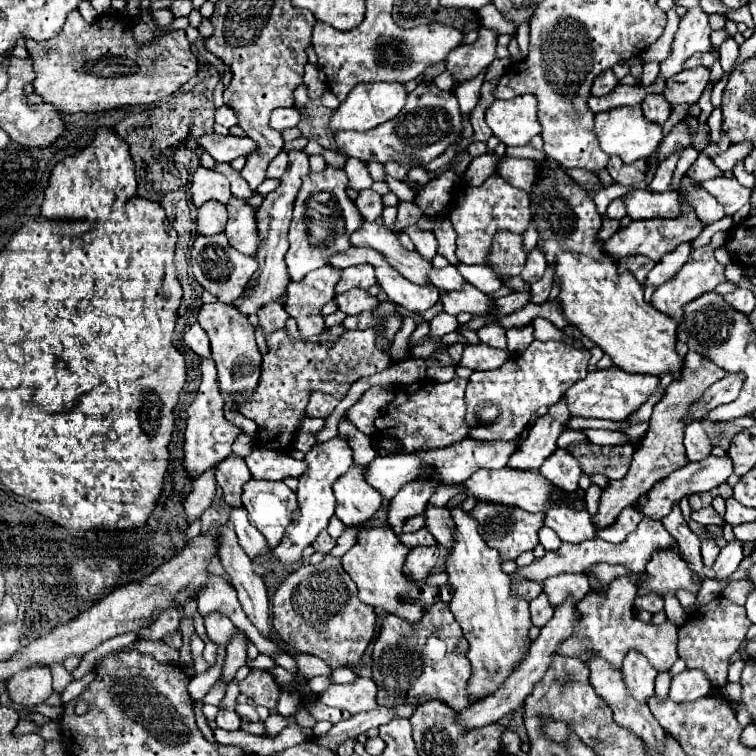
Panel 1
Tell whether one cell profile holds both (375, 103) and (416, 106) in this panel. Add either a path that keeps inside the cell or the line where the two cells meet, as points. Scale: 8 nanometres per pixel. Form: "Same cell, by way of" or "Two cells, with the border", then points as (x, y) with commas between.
Two cells, with the border (337, 131), (357, 130), (365, 132), (376, 128), (380, 124), (385, 124), (404, 109), (407, 102), (407, 93)

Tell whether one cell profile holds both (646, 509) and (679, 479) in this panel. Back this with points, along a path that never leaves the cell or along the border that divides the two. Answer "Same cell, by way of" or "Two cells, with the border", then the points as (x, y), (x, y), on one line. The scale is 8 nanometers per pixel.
Same cell, by way of (656, 499)

